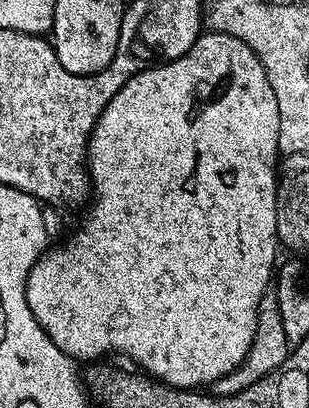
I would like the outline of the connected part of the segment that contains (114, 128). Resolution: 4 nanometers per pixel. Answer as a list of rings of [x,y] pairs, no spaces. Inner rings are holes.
[[[209,31],[208,33],[202,33],[195,41],[195,45],[191,45],[191,49],[187,49],[187,53],[183,53],[183,57],[173,59],[169,63],[148,67],[146,71],[140,71],[138,75],[131,77],[131,81],[127,81],[127,85],[123,85],[123,89],[119,89],[119,93],[115,93],[115,97],[111,97],[107,109],[103,109],[103,113],[99,117],[99,121],[95,125],[95,129],[89,138],[87,170],[89,172],[89,182],[91,184],[91,195],[92,198],[95,197],[97,200],[95,200],[93,204],[91,204],[92,202],[88,204],[88,207],[90,206],[89,212],[86,213],[85,220],[81,223],[81,228],[79,228],[74,235],[67,236],[68,234],[66,234],[64,238],[60,240],[62,243],[59,244],[58,247],[53,245],[45,250],[43,254],[37,258],[35,265],[31,269],[31,273],[27,277],[25,296],[27,297],[27,305],[35,317],[35,321],[47,333],[47,337],[51,337],[51,341],[55,341],[57,348],[65,355],[71,356],[74,361],[82,361],[81,359],[89,359],[85,361],[97,361],[102,357],[105,357],[105,354],[107,354],[108,351],[118,351],[119,354],[126,355],[126,357],[133,362],[130,364],[136,365],[144,374],[152,377],[154,380],[168,383],[171,387],[179,387],[182,389],[205,389],[216,381],[216,379],[221,379],[225,375],[230,375],[235,368],[240,367],[241,362],[247,357],[247,353],[251,347],[251,341],[255,335],[255,325],[257,324],[257,314],[259,313],[259,301],[263,297],[263,293],[270,290],[271,284],[275,279],[275,268],[279,263],[279,258],[277,259],[277,247],[279,248],[279,240],[277,237],[278,167],[279,101],[275,101],[275,89],[271,89],[271,81],[267,77],[267,73],[263,69],[259,57],[248,45],[246,45],[246,43],[239,41],[230,35],[219,33],[218,31]],[[189,135],[213,135],[214,141],[217,142],[221,148],[211,148],[209,151],[210,156],[189,155]]]

